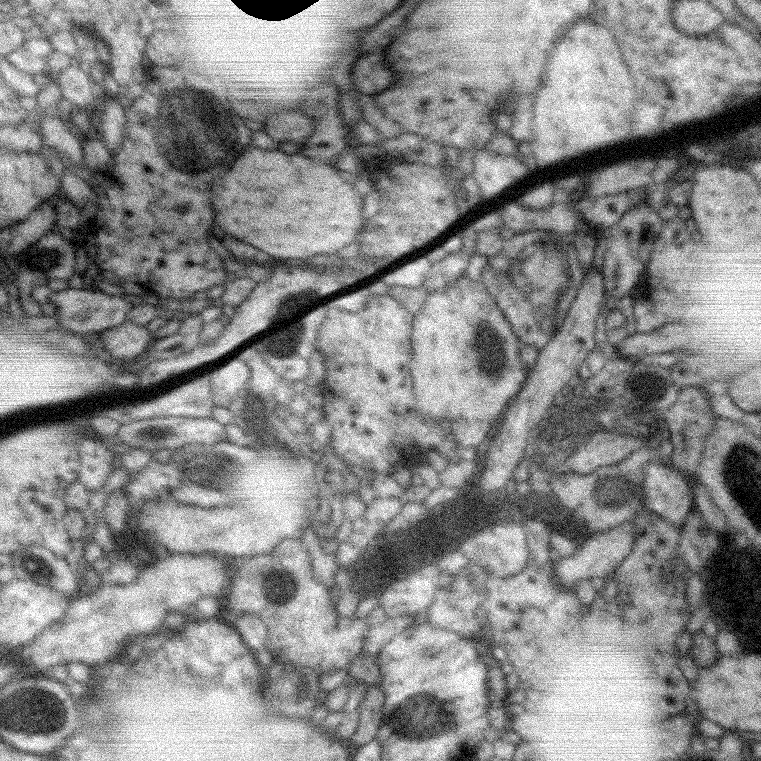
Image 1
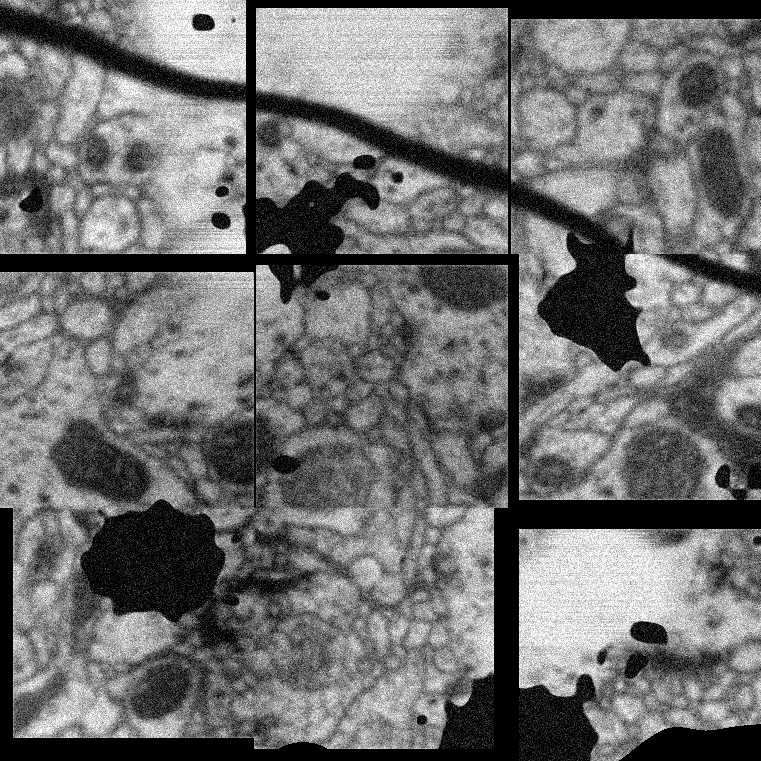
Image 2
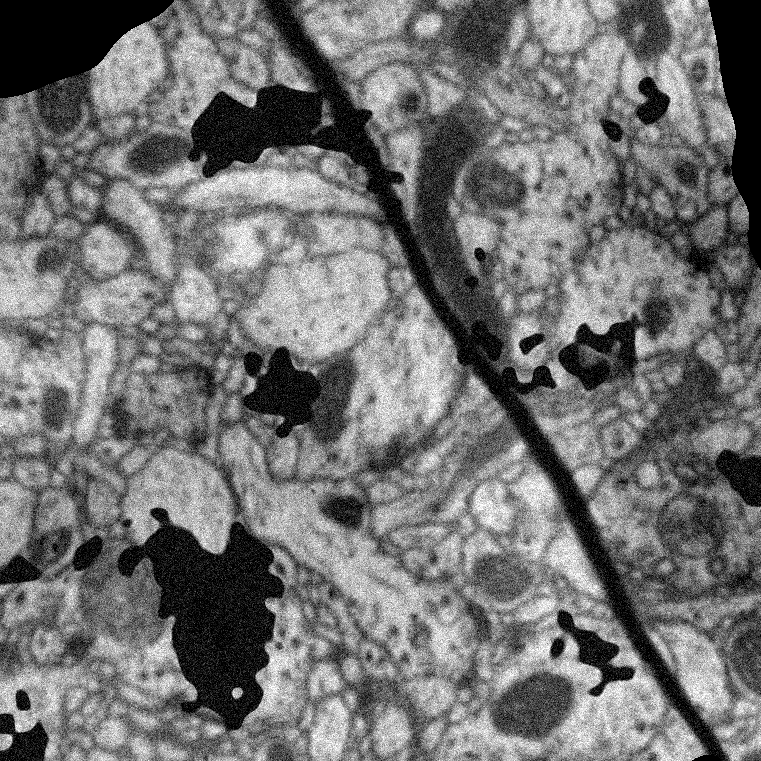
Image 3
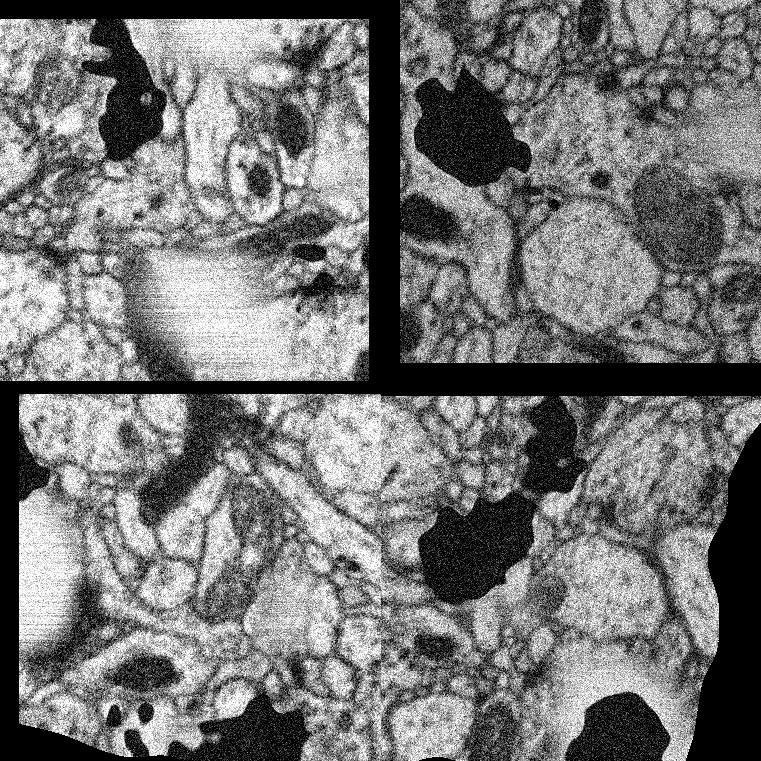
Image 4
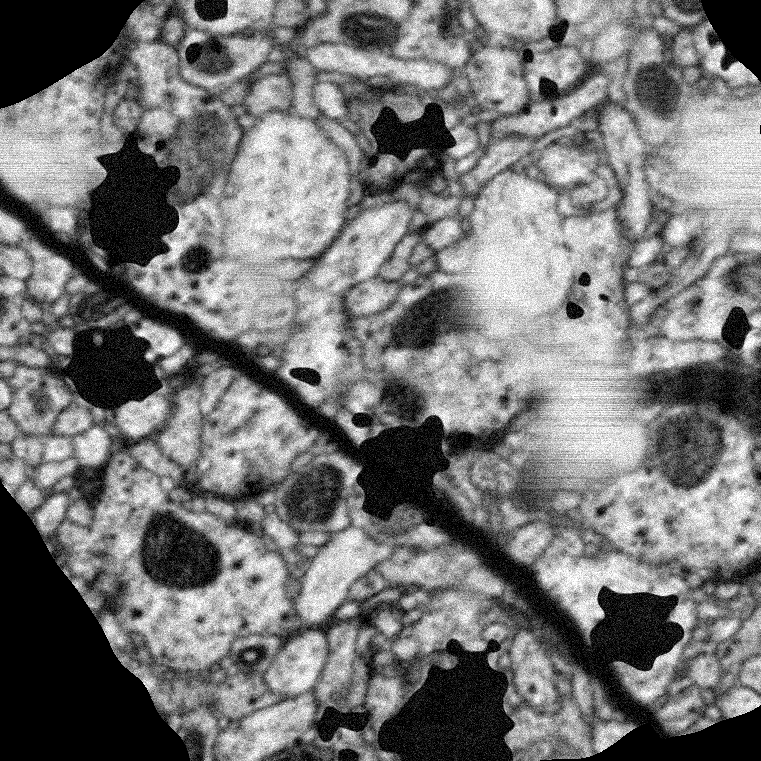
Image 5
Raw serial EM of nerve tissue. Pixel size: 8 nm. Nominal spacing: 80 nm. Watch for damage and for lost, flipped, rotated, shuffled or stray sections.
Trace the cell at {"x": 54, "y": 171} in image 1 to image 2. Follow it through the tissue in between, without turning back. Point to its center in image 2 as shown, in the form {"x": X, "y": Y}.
{"x": 81, "y": 97}

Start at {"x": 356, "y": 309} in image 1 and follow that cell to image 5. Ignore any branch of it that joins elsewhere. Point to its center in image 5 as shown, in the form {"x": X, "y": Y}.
{"x": 372, "y": 296}

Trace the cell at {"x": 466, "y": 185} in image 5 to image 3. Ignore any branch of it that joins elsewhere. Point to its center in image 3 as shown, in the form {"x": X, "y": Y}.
{"x": 194, "y": 297}

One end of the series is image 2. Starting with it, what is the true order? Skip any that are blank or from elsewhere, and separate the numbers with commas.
2, 5, 3, 4, 1

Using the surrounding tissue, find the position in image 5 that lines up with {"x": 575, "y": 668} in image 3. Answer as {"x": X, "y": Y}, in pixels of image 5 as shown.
{"x": 225, "y": 579}

